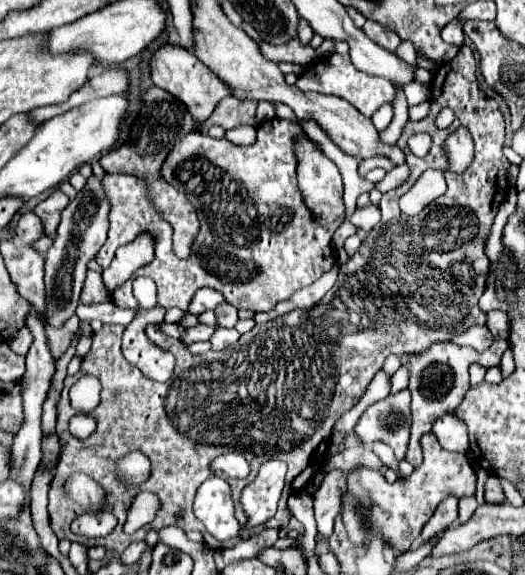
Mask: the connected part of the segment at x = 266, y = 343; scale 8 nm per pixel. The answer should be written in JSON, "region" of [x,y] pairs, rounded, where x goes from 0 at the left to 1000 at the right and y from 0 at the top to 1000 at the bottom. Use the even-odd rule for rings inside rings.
{"region":[[[884,78],[857,110],[834,120],[834,127],[827,130],[819,144],[819,158],[823,158],[819,200],[792,214],[777,210],[754,249],[762,259],[777,259],[773,235],[815,231],[823,238],[819,266],[808,277],[781,273],[781,266],[773,270],[773,283],[785,294],[777,322],[766,322],[750,332],[731,336],[720,357],[728,367],[728,384],[701,409],[693,409],[686,433],[648,464],[640,496],[621,510],[621,517],[606,530],[590,537],[590,544],[587,537],[560,537],[537,551],[526,551],[522,558],[510,558],[503,565],[484,565],[484,572],[465,579],[453,590],[453,597],[446,597],[446,603],[434,603],[415,614],[396,610],[385,617],[366,617],[339,590],[312,583],[305,576],[305,565],[286,565],[282,586],[301,590],[301,600],[331,614],[335,621],[335,649],[316,666],[286,663],[255,635],[248,635],[236,624],[229,610],[229,590],[232,590],[238,567],[194,565],[194,572],[179,579],[179,600],[171,614],[160,621],[152,645],[122,659],[122,677],[107,704],[107,715],[110,715],[107,750],[114,760],[118,784],[114,784],[114,805],[95,840],[91,892],[95,892],[95,913],[103,927],[110,930],[110,937],[152,944],[152,937],[133,927],[133,906],[152,896],[156,882],[141,875],[126,861],[126,850],[122,850],[122,837],[130,837],[130,830],[141,823],[164,823],[198,850],[202,889],[213,889],[229,903],[229,944],[236,944],[232,913],[240,910],[240,889],[251,868],[274,850],[297,857],[309,871],[309,885],[297,906],[278,913],[278,923],[309,920],[316,913],[339,913],[350,923],[381,923],[385,930],[392,930],[392,920],[366,892],[366,871],[370,871],[373,850],[404,826],[400,802],[438,784],[461,788],[476,802],[478,812],[470,831],[438,833],[434,838],[448,877],[448,897],[457,906],[461,920],[469,917],[472,899],[461,892],[457,852],[486,833],[491,814],[507,798],[530,795],[549,805],[545,847],[531,870],[528,890],[503,913],[503,917],[545,917],[549,913],[545,871],[552,857],[583,847],[590,833],[610,819],[640,729],[651,718],[667,715],[686,697],[709,656],[728,642],[735,621],[747,614],[808,610],[823,597],[857,593],[865,583],[876,583],[903,565],[926,562],[926,548],[910,537],[910,517],[922,510],[922,489],[933,471],[933,457],[922,443],[922,419],[926,419],[926,409],[933,405],[933,391],[949,370],[949,360],[964,343],[968,280],[956,266],[956,256],[962,250],[962,210],[949,190],[949,179],[926,169],[910,155],[907,103],[891,78]],[[846,186],[857,186],[865,193],[865,214],[850,224],[830,224],[823,221],[823,190],[846,190]],[[872,221],[888,221],[899,235],[899,245],[907,256],[903,280],[876,304],[846,304],[853,318],[850,336],[834,343],[827,353],[819,353],[800,374],[773,377],[758,360],[758,346],[766,343],[773,329],[781,329],[785,311],[796,311],[811,294],[838,294],[838,297],[850,294],[850,270],[846,270],[842,249]],[[846,534],[869,534],[872,544],[846,544],[850,541]],[[156,652],[183,652],[194,663],[194,701],[175,715],[175,725],[187,736],[183,750],[164,763],[145,763],[130,750],[130,732],[137,722],[145,722],[145,711],[133,708],[130,677]],[[248,784],[267,784],[286,798],[286,830],[270,843],[240,843],[225,826],[221,802]]]}

